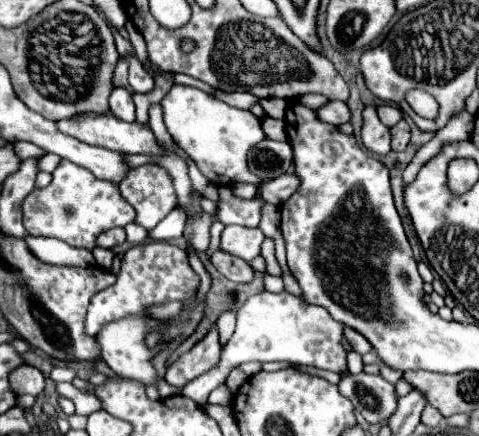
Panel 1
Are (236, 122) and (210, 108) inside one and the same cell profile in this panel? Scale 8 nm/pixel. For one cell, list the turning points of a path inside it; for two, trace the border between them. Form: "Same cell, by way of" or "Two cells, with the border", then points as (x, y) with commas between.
Same cell, by way of (223, 121)

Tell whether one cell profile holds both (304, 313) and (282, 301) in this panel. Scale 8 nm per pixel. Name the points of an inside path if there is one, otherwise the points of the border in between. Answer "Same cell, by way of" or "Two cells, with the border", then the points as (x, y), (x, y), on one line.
Same cell, by way of (291, 307)

